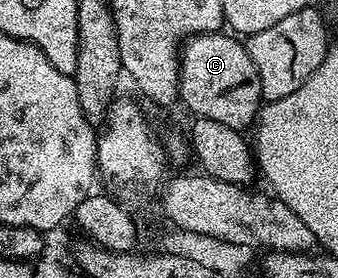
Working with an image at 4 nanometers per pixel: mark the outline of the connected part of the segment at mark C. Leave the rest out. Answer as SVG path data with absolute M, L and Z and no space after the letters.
M230 33L192 35L185 40L180 51L178 98L181 106L191 111L191 116L220 121L220 125L241 132L245 132L246 127L253 128L263 110L264 100L260 73L256 73L256 65L246 52L245 42Z

